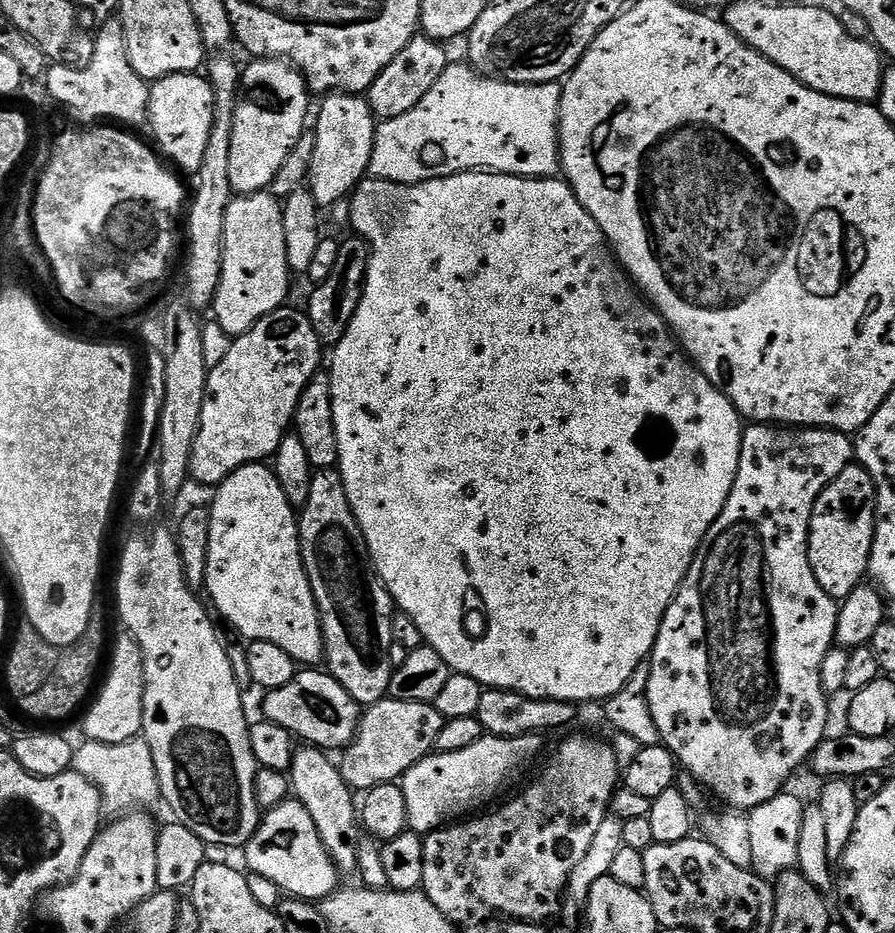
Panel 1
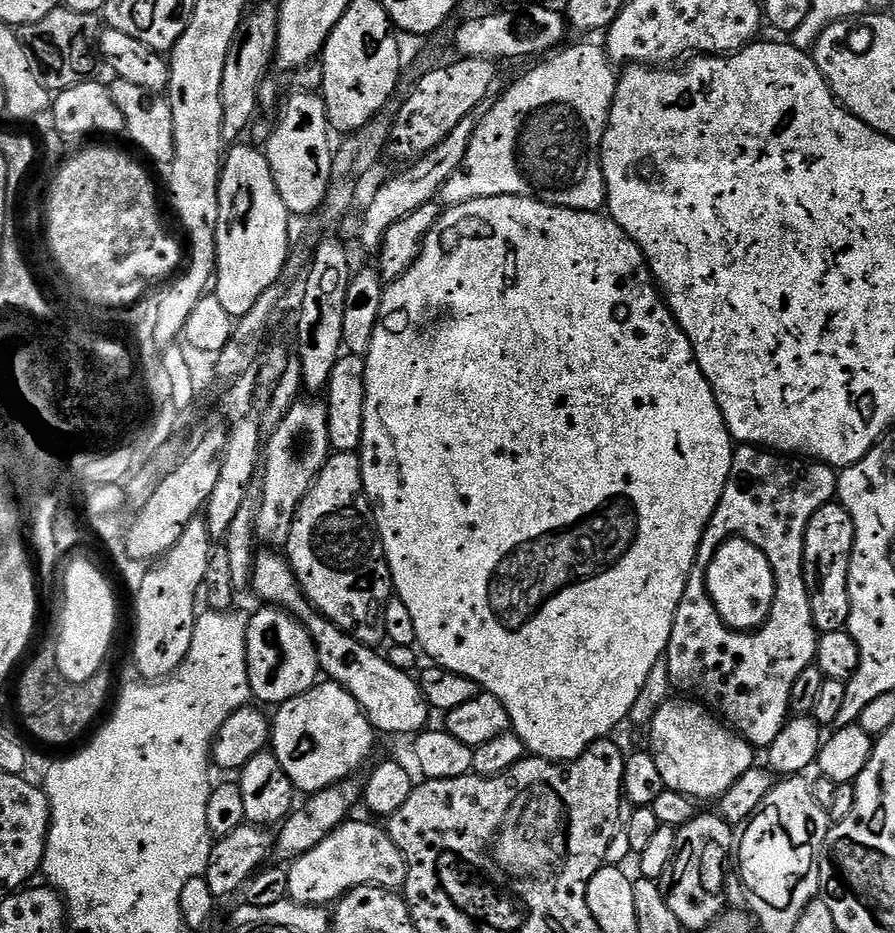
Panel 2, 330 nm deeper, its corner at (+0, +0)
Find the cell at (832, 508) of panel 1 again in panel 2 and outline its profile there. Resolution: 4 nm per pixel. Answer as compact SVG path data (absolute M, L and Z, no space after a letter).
M823 504L810 518L804 535L804 581L810 598L812 625L817 633L842 632L850 618L850 558L854 546L854 522L852 516L839 504Z

